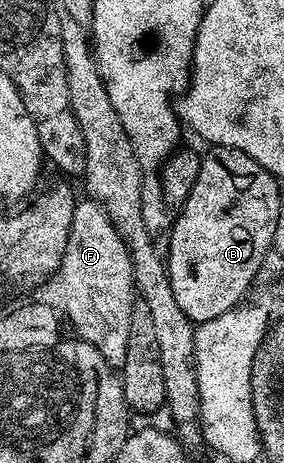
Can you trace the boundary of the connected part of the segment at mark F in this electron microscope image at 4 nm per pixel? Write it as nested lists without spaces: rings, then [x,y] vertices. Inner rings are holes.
[[[83,198],[76,203],[58,280],[59,296],[63,299],[61,312],[66,323],[75,327],[74,335],[93,345],[111,368],[122,369],[129,342],[129,322],[137,299],[135,267],[127,243],[95,200]]]

